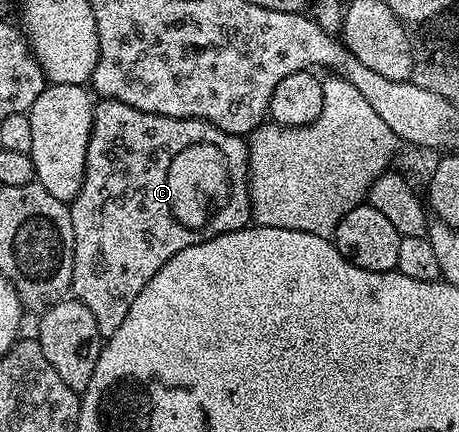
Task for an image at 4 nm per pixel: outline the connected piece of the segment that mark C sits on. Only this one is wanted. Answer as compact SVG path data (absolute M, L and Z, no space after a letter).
M99 99L94 106L92 134L88 138L88 154L86 169L80 190L74 200L69 201L70 217L72 218L72 242L74 243L74 265L72 266L72 282L70 292L73 299L84 302L88 310L96 318L96 326L103 338L108 338L120 330L120 322L128 318L128 310L132 302L136 302L136 294L148 286L148 282L172 258L172 254L180 254L180 250L188 250L188 246L196 246L208 238L216 238L220 234L235 232L251 223L250 211L250 150L247 141L236 134L228 134L215 124L206 120L192 118L168 118L164 114L148 114L144 110L136 110L119 100Z

